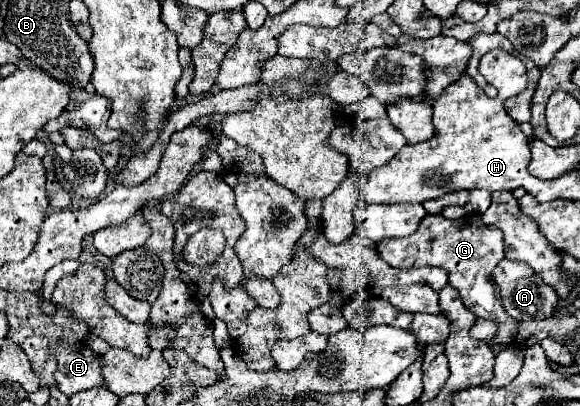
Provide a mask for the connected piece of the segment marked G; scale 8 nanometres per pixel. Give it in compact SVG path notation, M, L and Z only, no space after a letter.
M472 213L456 221L448 221L440 215L426 215L420 227L408 237L388 237L378 243L380 257L398 269L434 265L448 271L450 285L458 289L460 299L468 311L480 319L490 319L498 323L498 331L490 345L512 345L518 335L518 321L512 319L502 305L498 295L498 285L492 279L492 269L504 259L502 231L490 229L482 223L482 217Z

